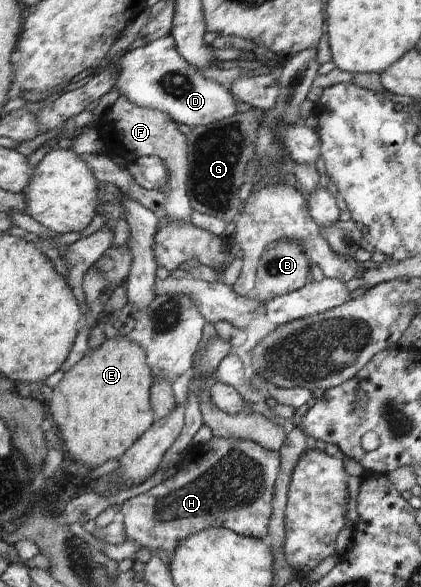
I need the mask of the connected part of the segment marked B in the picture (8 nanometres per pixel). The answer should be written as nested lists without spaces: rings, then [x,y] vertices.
[[[283,240],[279,242],[273,249],[268,249],[262,255],[261,264],[258,268],[258,282],[253,297],[265,305],[273,298],[301,290],[311,281],[311,268],[313,266],[312,259],[305,252],[305,246],[301,246],[301,242],[293,242],[293,240]]]

